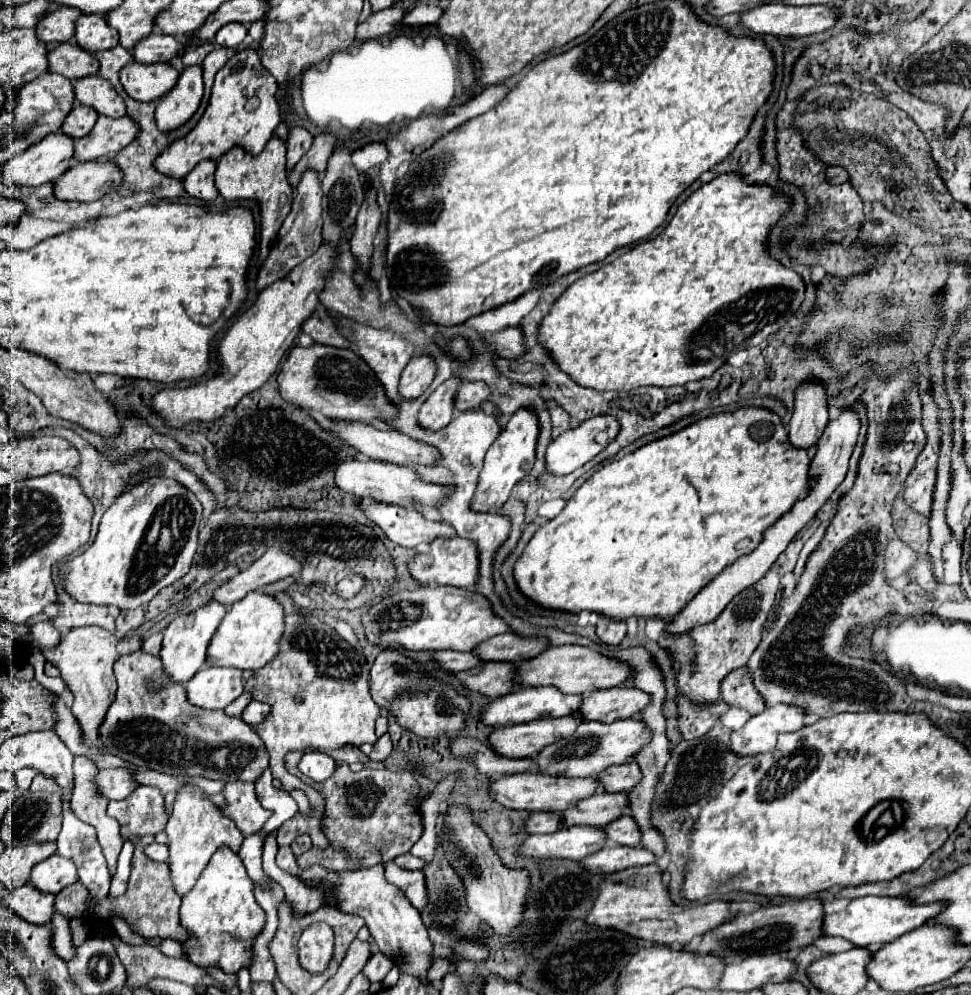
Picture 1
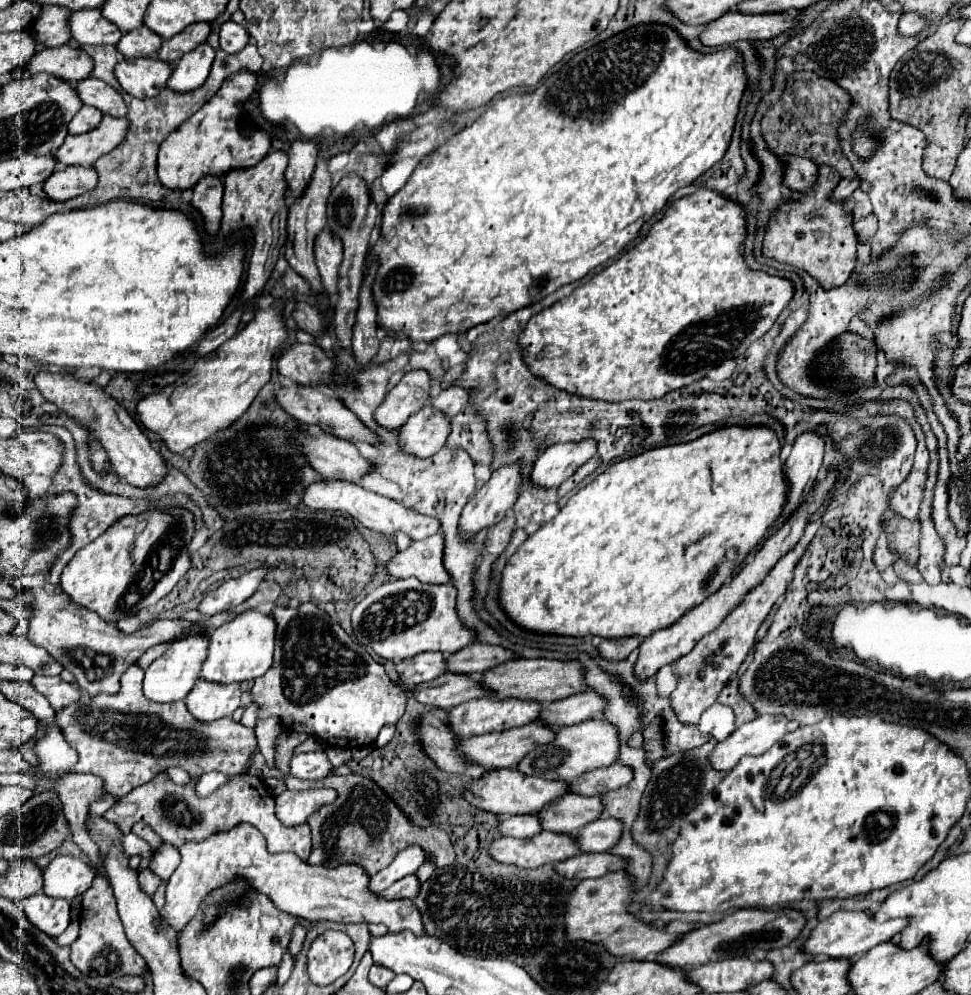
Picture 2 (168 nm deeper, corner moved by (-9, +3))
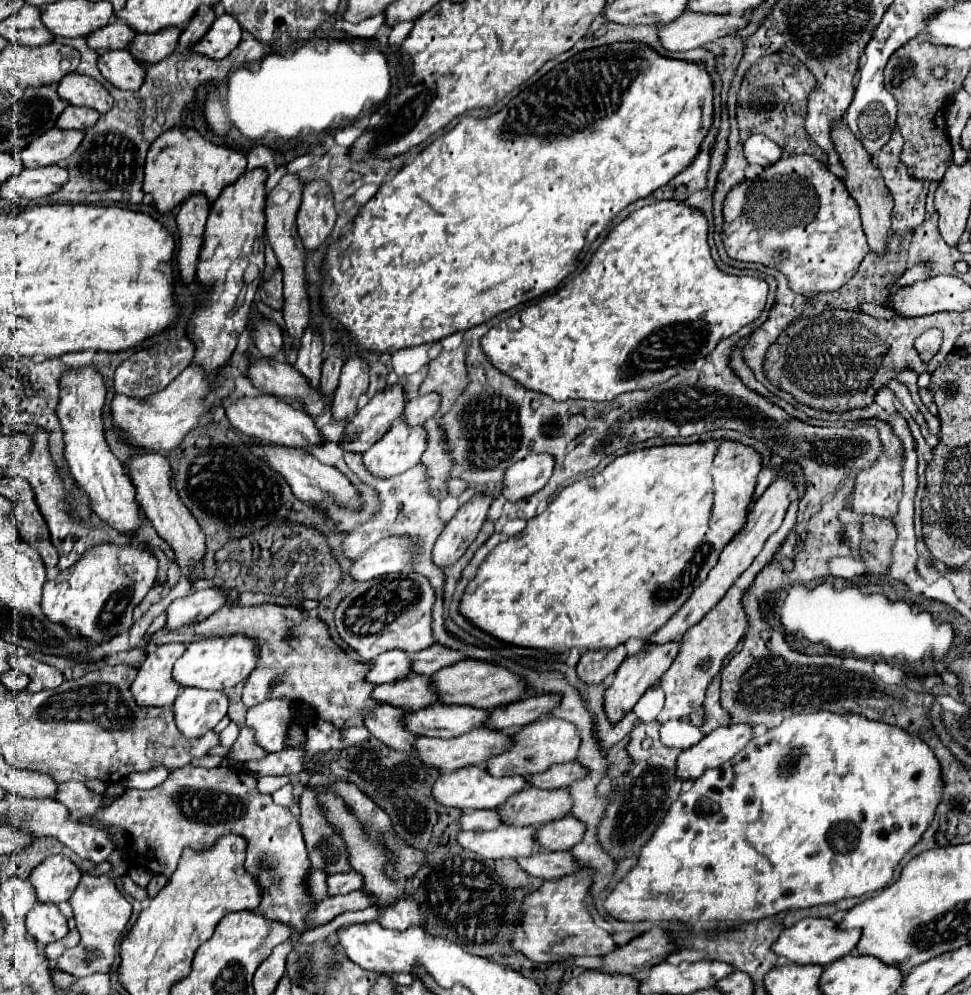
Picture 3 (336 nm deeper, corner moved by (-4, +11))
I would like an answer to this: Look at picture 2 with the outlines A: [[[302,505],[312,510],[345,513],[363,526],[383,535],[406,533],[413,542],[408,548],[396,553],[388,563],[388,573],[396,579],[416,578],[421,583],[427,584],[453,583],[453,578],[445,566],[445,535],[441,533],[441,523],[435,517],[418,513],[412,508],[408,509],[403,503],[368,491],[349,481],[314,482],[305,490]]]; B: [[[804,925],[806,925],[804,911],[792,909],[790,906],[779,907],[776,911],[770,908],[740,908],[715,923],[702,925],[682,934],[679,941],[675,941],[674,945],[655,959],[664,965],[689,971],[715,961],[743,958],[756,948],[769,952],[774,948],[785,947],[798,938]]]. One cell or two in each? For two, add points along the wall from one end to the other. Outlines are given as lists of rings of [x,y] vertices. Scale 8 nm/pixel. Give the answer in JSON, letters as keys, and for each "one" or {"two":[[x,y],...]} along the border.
{"A":{"two":[[440,532],[426,536],[413,541]]},"B":"one"}

